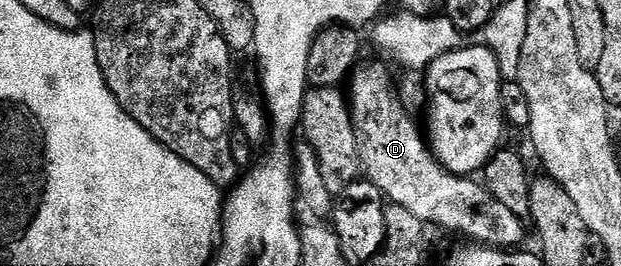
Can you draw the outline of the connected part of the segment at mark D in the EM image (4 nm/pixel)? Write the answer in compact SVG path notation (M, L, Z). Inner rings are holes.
M365 62L356 65L349 77L351 123L355 126L362 169L366 177L375 182L377 188L381 188L384 199L390 200L396 206L409 208L409 212L413 212L421 220L432 222L440 231L460 230L464 239L492 247L518 247L525 236L522 217L506 207L501 200L497 200L497 196L493 196L493 192L482 181L474 182L474 177L450 174L429 149L424 131L419 131L418 124L407 115L407 110L395 91L395 82L391 79L390 72L379 62Z

